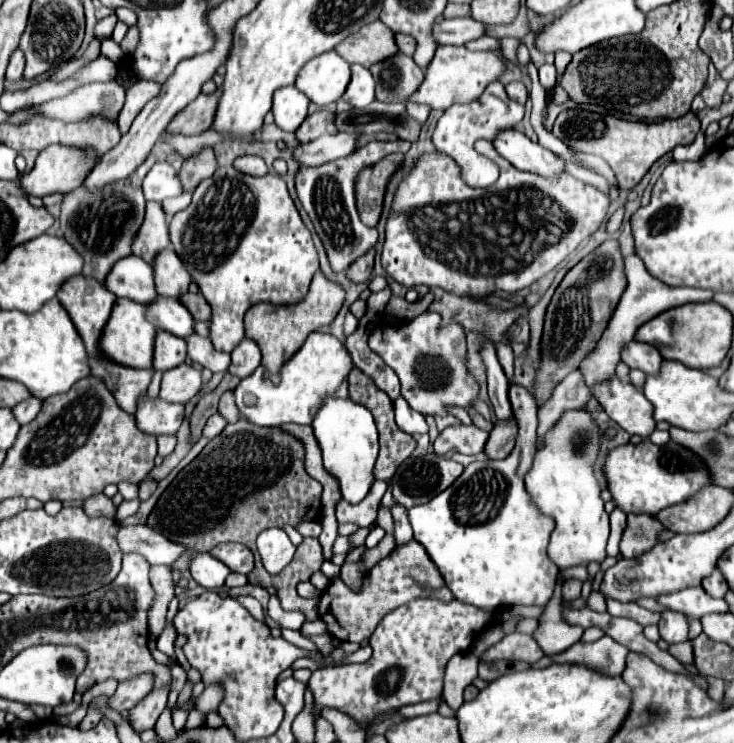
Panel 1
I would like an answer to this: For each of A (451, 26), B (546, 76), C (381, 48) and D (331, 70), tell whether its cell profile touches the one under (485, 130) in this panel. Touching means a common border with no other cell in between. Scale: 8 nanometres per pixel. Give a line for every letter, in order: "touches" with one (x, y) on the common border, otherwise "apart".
A: apart
B: apart
C: apart
D: apart

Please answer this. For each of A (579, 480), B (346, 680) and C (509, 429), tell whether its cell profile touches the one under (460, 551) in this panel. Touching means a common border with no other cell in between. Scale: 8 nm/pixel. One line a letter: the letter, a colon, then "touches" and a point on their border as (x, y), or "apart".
A: touches (540, 511)
B: touches (473, 605)
C: touches (512, 448)

